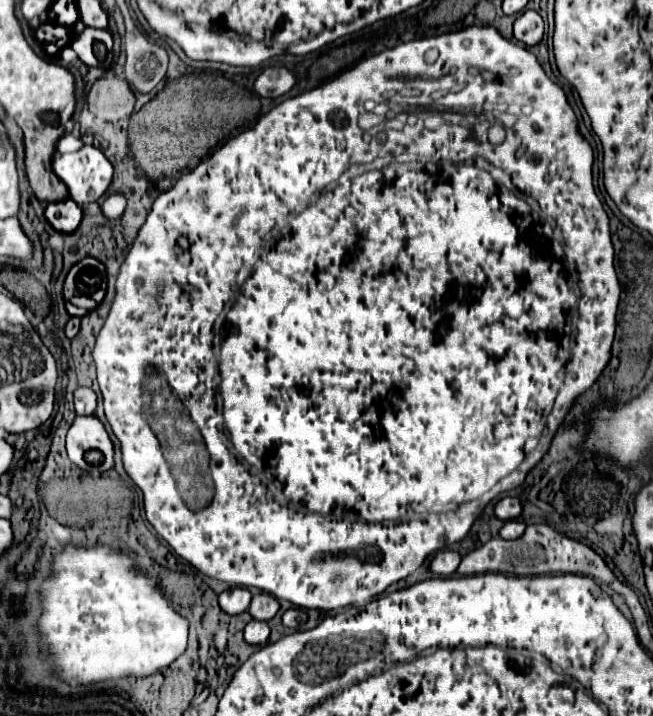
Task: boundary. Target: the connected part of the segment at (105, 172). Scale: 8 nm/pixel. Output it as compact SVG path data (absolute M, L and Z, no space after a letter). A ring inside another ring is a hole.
M84 146L78 152L56 154L52 168L68 186L70 198L76 204L96 202L112 182L112 164L94 146Z

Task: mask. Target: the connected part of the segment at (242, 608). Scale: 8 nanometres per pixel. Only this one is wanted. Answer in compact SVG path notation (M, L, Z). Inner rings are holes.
M228 588L218 596L218 604L222 608L222 612L236 616L248 610L250 606L250 590L248 588Z

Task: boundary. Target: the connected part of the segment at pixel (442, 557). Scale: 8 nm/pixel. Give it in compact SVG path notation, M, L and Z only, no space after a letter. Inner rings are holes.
M444 550L444 552L438 552L438 554L434 556L434 560L430 562L430 570L436 572L436 574L448 576L448 574L454 574L454 572L456 572L460 560L462 560L462 556L460 556L458 552L454 552L454 550Z

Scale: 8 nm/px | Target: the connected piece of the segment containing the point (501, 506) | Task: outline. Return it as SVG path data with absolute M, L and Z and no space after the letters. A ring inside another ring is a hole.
M512 496L502 498L502 500L496 504L494 514L496 514L500 520L516 520L516 518L520 518L520 500L518 500L518 498L512 498Z

